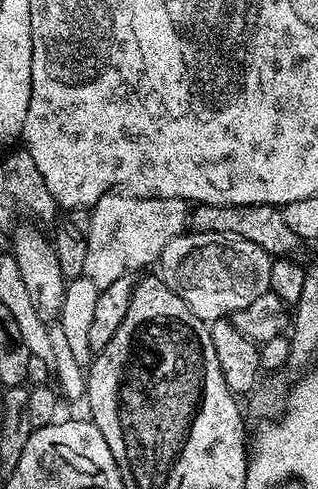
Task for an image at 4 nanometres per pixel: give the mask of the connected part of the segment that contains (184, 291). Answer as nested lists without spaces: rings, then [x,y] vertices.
[[[184,232],[169,240],[169,244],[165,244],[161,256],[157,259],[157,274],[174,294],[185,300],[193,316],[210,324],[219,318],[234,316],[241,308],[249,308],[249,304],[253,304],[257,296],[270,291],[272,261],[272,255],[267,254],[261,244],[253,244],[253,240],[245,240],[236,234]]]

